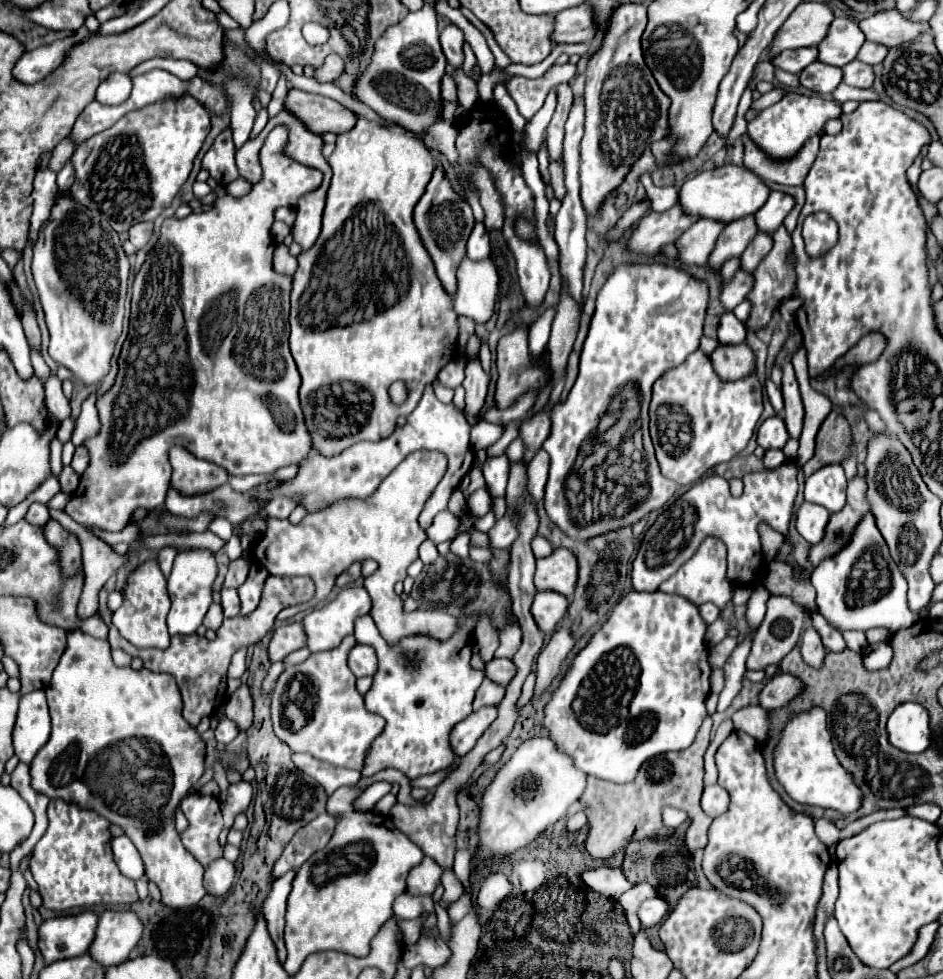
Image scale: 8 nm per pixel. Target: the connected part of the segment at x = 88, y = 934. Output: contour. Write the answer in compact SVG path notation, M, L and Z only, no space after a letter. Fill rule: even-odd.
M81 912L75 916L59 916L45 920L39 926L39 952L45 962L75 958L87 952L95 934L97 916L93 912Z

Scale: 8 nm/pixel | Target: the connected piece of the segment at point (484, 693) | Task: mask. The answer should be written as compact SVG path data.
M485 678L483 684L477 688L477 694L475 694L475 700L473 700L473 710L479 710L483 706L497 706L501 702L503 694L505 694L503 686Z

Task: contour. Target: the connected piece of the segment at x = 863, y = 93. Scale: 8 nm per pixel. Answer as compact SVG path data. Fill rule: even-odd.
M843 82L831 92L831 96L833 96L833 100L839 102L839 104L843 104L843 102L847 102L847 100L865 102L865 100L877 100L877 98L879 98L877 92L871 90L871 88L869 88L869 90L859 90L859 88L851 88L851 86L843 84Z

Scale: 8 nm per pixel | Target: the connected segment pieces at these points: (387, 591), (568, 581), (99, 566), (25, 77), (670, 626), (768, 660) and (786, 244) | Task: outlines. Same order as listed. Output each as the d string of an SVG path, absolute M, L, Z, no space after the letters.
M427 450L413 452L381 482L375 494L367 500L341 500L341 502L335 502L333 506L314 514L308 514L299 524L291 524L289 520L275 520L275 518L267 520L269 528L263 534L263 538L259 540L259 544L253 546L251 560L255 564L265 566L273 576L311 576L311 578L315 578L315 584L317 584L317 594L311 602L307 602L303 606L285 608L285 610L279 612L277 618L287 620L287 618L291 618L291 616L295 616L303 610L315 608L315 604L323 602L329 596L331 588L335 586L335 578L343 570L347 570L355 560L373 558L373 560L377 560L379 567L374 574L364 580L364 586L373 602L371 616L373 616L379 632L383 634L383 638L387 638L387 642L395 644L399 638L403 638L407 634L431 634L433 638L439 638L439 640L451 636L455 632L457 618L453 618L449 614L443 614L441 610L423 610L421 608L420 614L403 612L403 608L401 608L403 600L401 600L401 596L397 596L393 592L395 582L407 578L407 568L417 558L417 550L419 550L421 542L427 538L427 534L419 526L417 518L419 518L427 498L431 496L431 490L437 486L439 478L443 476L445 466L447 466L447 458L443 458L443 454L439 454L439 452L427 452Z
M557 548L551 556L537 560L535 588L553 590L563 596L569 596L575 590L575 574L577 574L575 556L569 550Z
M50 509L52 519L57 520L63 528L76 534L81 548L83 548L83 566L85 566L85 584L83 594L77 606L77 616L81 620L89 618L97 612L97 594L107 582L109 576L115 574L115 570L123 564L125 556L115 554L109 544L95 538L91 532L87 532L82 525L75 522L64 510Z
M83 26L81 30L77 30L77 34L73 38L65 38L65 40L53 42L51 46L41 46L33 52L23 54L13 68L13 78L19 80L21 84L35 84L35 82L43 80L45 74L49 74L51 70L55 70L55 66L59 62L63 62L65 52L71 48L71 44L81 42L81 38L85 38L85 36L91 36L91 34Z
M631 590L615 606L609 620L591 636L591 640L585 644L585 648L573 658L567 674L563 676L563 680L559 682L559 686L555 688L555 692L551 694L549 702L543 708L543 726L549 732L549 738L555 742L557 750L561 750L561 752L565 752L567 756L573 758L575 768L579 768L587 776L595 776L599 780L633 782L645 760L649 760L657 754L669 752L669 750L683 750L683 748L691 746L703 718L707 716L705 698L709 694L709 674L711 674L711 666L707 662L707 646L705 646L705 640L703 640L707 626L703 626L703 620L699 618L697 612L699 612L697 606L691 604L683 596L673 596L673 594L665 594L665 592L659 592L659 590L651 592L651 594Z
M771 596L767 600L765 620L755 630L755 636L753 636L753 648L751 648L751 654L747 660L747 664L751 664L751 670L765 670L767 664L779 664L781 658L785 658L791 652L791 648L797 644L803 622L805 622L805 614L795 602L791 602L789 598L783 598L783 596Z
M779 226L773 234L773 248L771 252L763 258L763 262L759 262L757 270L753 272L753 288L747 294L747 300L751 302L751 312L749 318L744 323L746 330L761 330L769 324L769 320L773 318L773 312L779 308L779 304L785 298L793 298L795 296L795 288L797 288L797 274L795 274L795 264L789 262L789 256L793 256L793 242L791 242L791 234L787 232L785 226Z

